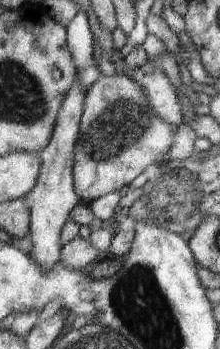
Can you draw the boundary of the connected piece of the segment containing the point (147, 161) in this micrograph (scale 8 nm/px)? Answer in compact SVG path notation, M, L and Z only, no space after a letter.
M124 74L100 75L87 90L80 135L74 150L76 194L82 202L120 191L141 172L155 164L159 156L170 154L179 127L166 122L150 108L142 85Z

